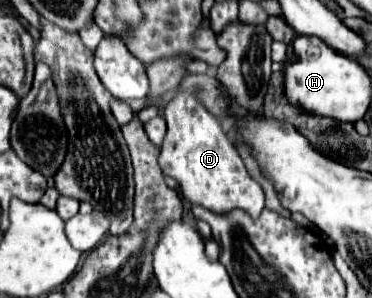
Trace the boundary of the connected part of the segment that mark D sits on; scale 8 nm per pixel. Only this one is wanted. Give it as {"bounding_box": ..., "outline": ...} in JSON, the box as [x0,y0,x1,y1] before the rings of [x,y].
{"bounding_box":[159,89,265,219],"outline":[[[195,89],[177,91],[171,103],[163,109],[163,117],[167,121],[167,133],[161,143],[159,167],[165,175],[179,183],[183,199],[217,215],[243,209],[247,215],[257,219],[265,203],[263,189],[247,173],[243,159],[239,157],[235,145],[227,139],[219,119],[197,101]]]}

